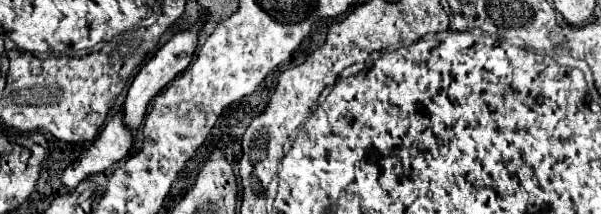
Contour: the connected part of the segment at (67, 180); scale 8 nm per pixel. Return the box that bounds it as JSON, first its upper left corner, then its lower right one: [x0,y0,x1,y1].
[60,112,132,190]

